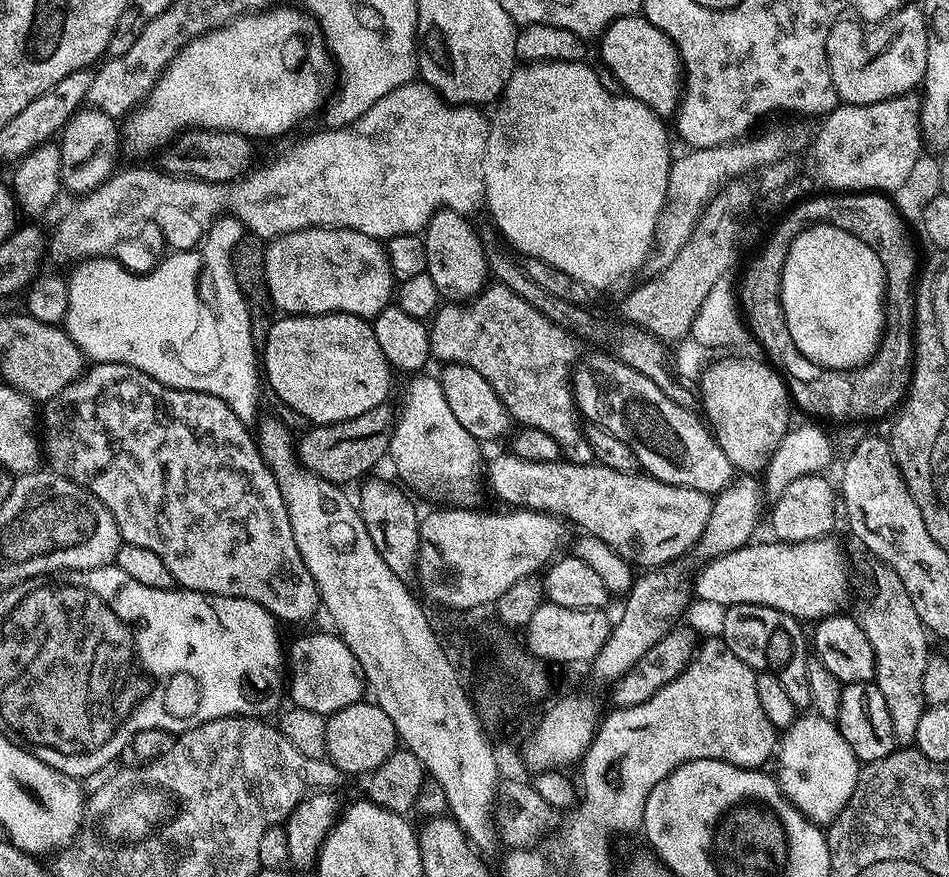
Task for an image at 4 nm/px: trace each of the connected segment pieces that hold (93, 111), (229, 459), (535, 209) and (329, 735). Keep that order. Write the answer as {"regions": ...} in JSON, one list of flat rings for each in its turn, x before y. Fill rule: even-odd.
{"regions":[[[79,108,66,122,64,131,59,133,58,143,62,150,60,183,67,191,69,188,75,194,92,192,117,171,116,151,119,153,122,148,122,132,117,117,106,114,100,108]],[[98,364,81,374,70,386,66,386,52,400,47,401,42,408,42,452,46,457,47,467,67,476,75,484,83,484,110,510,114,522,120,531,120,539,125,544,143,546,146,550,154,550,162,562,166,562,166,570,176,580,181,589,190,592,206,592,210,596,233,596,246,598,250,602,258,602,267,612,276,617,277,621,289,620,292,624,300,624,303,620,312,620,316,611,321,611,320,591,306,570,306,562,296,549,294,530,290,526,290,514,286,510,286,502,282,498,282,490,278,490,278,482,274,474,260,457,253,433,248,433,249,425,230,410,222,398,214,398,209,392,187,392,181,388,171,388,150,374,142,374,142,370,134,370,134,366,125,364]],[[537,60,535,62,524,62,515,68,510,74,510,78,506,82,500,99,495,105,496,113,490,116,490,131,488,141,486,142,486,154,484,155,484,204,488,212,492,215,492,220,496,223,496,228,521,252,521,257,531,258,533,260,541,260,550,266,558,266,558,270,562,270,565,274,570,274,570,278,574,278,578,282,582,282,585,288,595,290,595,288,608,288,615,280,620,280,623,276,628,275,636,268,639,269,643,265,645,257,648,256,652,248,652,235,654,234,654,222,658,222,658,210,662,210,664,199,666,198,666,190,668,189,668,172,672,169,673,157,668,156,668,132,664,129,665,121,652,112,645,104,636,100,627,94,615,96,606,91,606,86,602,86,602,82,598,82,598,74,595,67,588,62,558,62,557,60]],[[361,702,346,706,333,716,327,717,325,726,325,753,338,770,349,777,373,772,392,752,397,751,398,737,394,722,375,702],[352,775,352,776,351,776]]]}

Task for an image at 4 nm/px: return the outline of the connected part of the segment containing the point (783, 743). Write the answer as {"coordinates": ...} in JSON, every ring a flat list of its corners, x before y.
{"coordinates":[[815,714,797,715,779,737,774,753,775,779,785,798,817,826,827,826,850,802,862,764,833,721]]}

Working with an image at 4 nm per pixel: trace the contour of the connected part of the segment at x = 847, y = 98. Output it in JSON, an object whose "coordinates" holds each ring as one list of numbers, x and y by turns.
{"coordinates":[[912,2,905,3,885,20,877,20,867,26,852,18,837,20,826,38,826,54,841,101,846,104,873,104,895,96,907,96,919,89,926,74,929,31,930,20,925,9,915,8]]}

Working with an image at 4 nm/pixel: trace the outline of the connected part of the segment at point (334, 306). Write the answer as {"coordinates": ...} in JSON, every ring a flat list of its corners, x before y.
{"coordinates":[[307,228,278,236,265,247,264,257,272,308,290,316,345,312,375,318,394,296,385,245,353,228]]}

